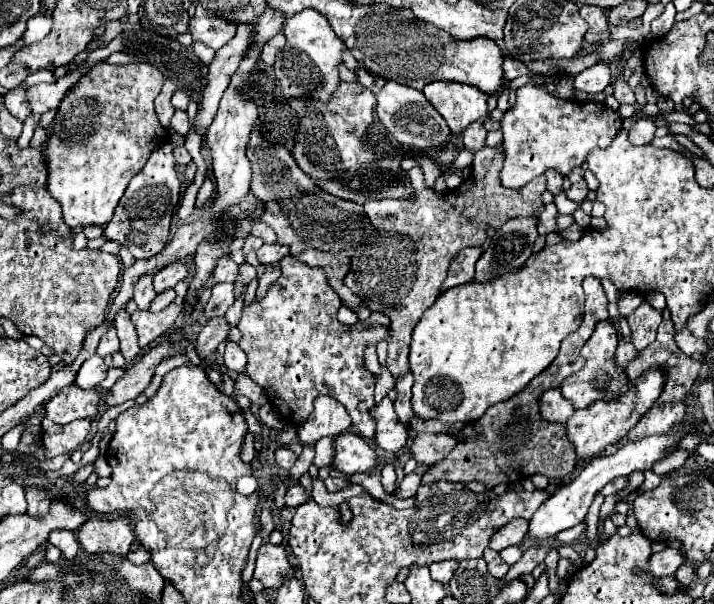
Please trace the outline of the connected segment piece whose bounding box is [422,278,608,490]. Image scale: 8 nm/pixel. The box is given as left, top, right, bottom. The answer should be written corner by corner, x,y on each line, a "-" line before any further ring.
584,278
582,286
584,286
584,294
586,294
584,320
574,334
570,334
562,340
556,360
542,374
538,374
522,392
518,392
510,400
498,402
492,408
488,408
486,414
478,422
472,422
470,426
466,424
458,432
446,432
456,438
456,448
444,460
436,462
434,466
430,466
424,472
422,484
432,484
438,480
448,480
448,482
474,482
476,480
476,482
484,484
488,490
492,490
498,484
516,482
522,474
526,478
530,478
534,474
542,474
546,478
554,480
554,478
564,478
574,470
576,460
572,454
572,444
566,436
566,428
544,420
540,416
538,402
546,390
558,388
568,376
572,376
576,370
580,370
584,366
580,348
592,336
596,324
600,320
608,320
606,294
604,294
600,280

